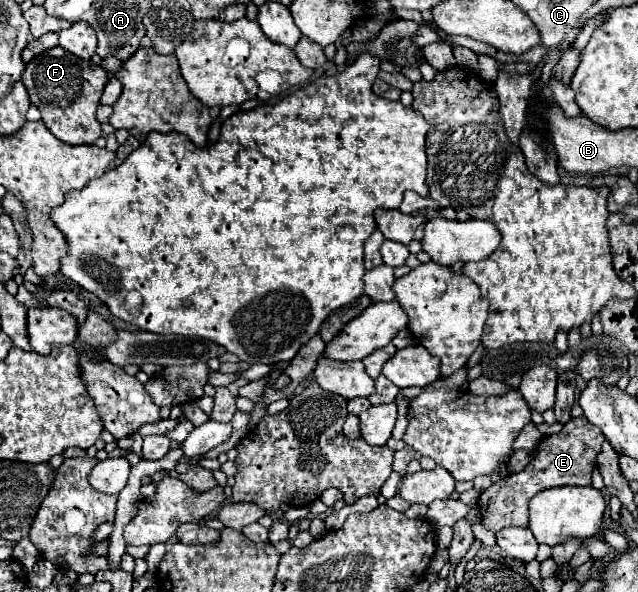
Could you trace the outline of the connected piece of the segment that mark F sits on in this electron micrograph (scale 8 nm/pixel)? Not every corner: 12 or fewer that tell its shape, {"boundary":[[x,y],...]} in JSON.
{"boundary":[[62,47],[22,73],[32,105],[70,145],[102,135],[96,109],[110,77]]}

